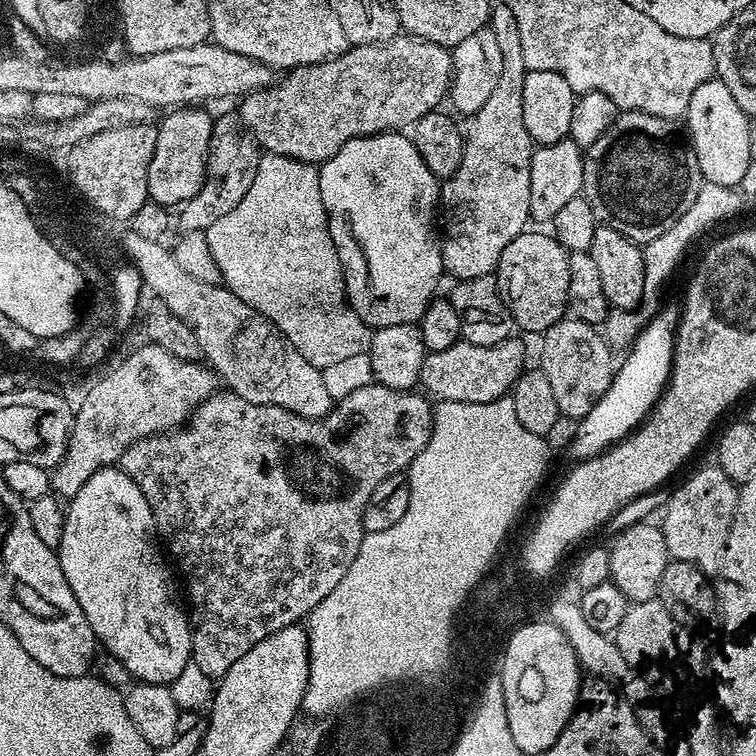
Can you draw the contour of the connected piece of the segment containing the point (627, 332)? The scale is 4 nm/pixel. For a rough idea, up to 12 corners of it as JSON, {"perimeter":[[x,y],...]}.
{"perimeter":[[704,182],[693,205],[644,250],[638,310],[609,311],[602,335],[628,350],[662,304],[684,251],[744,196]]}

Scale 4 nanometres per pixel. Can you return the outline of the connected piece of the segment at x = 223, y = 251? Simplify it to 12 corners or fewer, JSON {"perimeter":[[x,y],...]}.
{"perimeter":[[261,155],[206,233],[306,362],[367,353],[317,165]]}

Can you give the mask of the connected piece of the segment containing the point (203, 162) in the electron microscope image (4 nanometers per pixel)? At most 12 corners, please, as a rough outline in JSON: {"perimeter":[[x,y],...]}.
{"perimeter":[[200,106],[155,125],[148,198],[172,210],[208,175],[213,113]]}

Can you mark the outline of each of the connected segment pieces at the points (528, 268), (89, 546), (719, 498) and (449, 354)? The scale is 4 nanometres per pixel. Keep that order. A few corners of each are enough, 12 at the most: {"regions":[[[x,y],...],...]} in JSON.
{"regions":[[[526,230],[498,258],[513,325],[565,319],[569,251]],[[123,468],[67,501],[62,574],[103,651],[171,685],[190,612]],[[719,466],[668,500],[671,559],[716,574],[740,493]],[[462,338],[428,352],[419,387],[437,401],[507,397],[524,344]]]}

